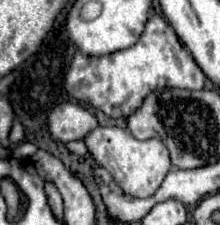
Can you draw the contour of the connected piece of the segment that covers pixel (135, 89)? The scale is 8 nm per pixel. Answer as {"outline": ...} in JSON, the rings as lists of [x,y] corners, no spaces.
{"outline":[[[148,18],[142,38],[126,48],[104,56],[86,56],[76,52],[66,74],[64,88],[78,102],[90,104],[102,110],[110,118],[128,118],[134,114],[144,98],[158,88],[204,88],[204,72],[198,68],[190,52],[178,40],[174,28],[166,22],[166,18]]]}

